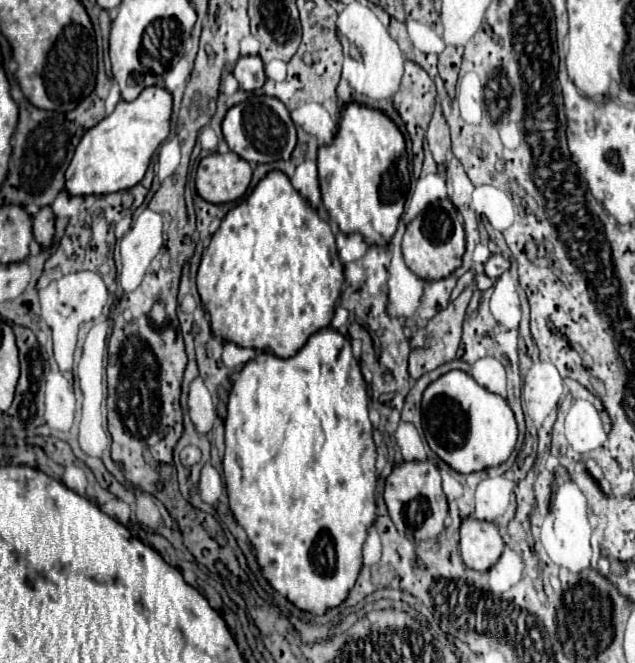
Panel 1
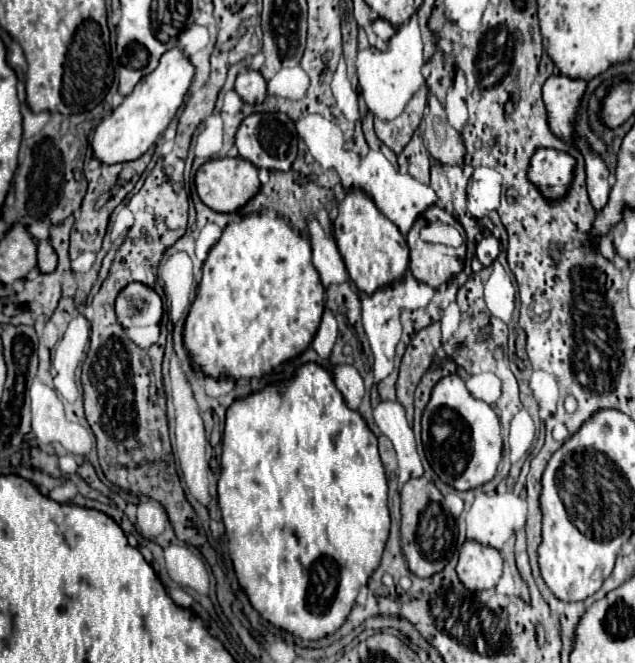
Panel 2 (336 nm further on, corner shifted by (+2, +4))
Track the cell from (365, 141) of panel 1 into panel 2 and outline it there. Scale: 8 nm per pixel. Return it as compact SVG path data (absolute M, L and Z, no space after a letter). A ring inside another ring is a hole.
M351 189L345 193L345 199L337 203L333 231L349 277L361 293L373 295L377 289L385 289L405 277L409 269L409 247L399 229L375 207L375 203L363 191Z

